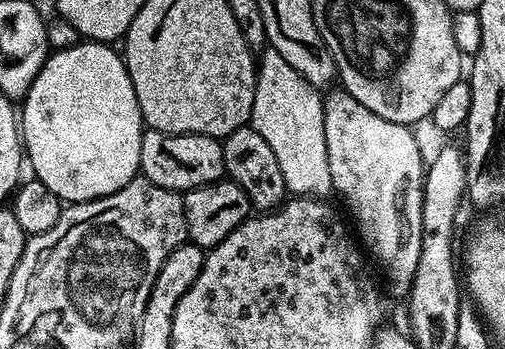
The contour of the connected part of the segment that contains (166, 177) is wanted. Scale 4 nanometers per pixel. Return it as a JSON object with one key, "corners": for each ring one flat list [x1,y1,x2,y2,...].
{"corners":[[146,129,141,135,140,173,155,186,184,192,205,186,222,177,224,169,223,146,218,139,205,134,160,134]]}

